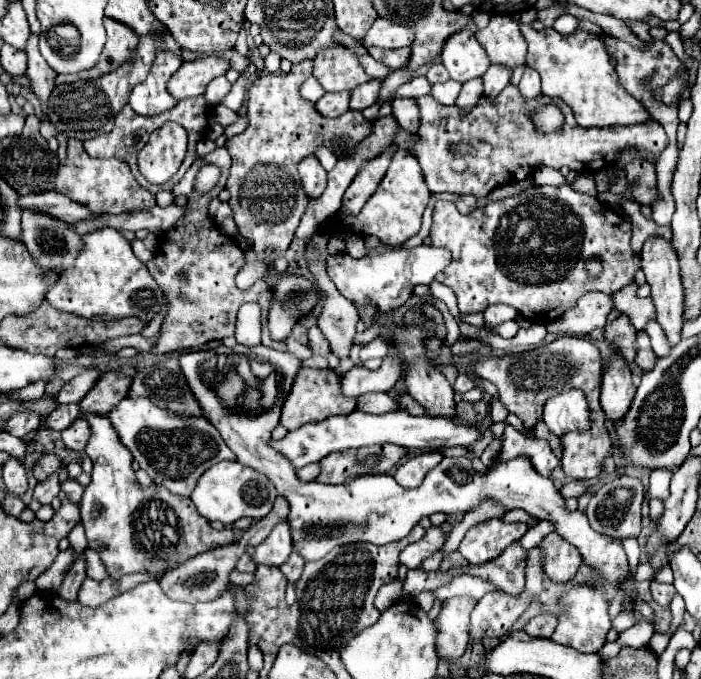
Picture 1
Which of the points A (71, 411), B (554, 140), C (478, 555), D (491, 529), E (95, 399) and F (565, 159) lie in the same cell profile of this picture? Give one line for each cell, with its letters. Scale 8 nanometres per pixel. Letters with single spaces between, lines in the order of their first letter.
A
B F
C D
E

